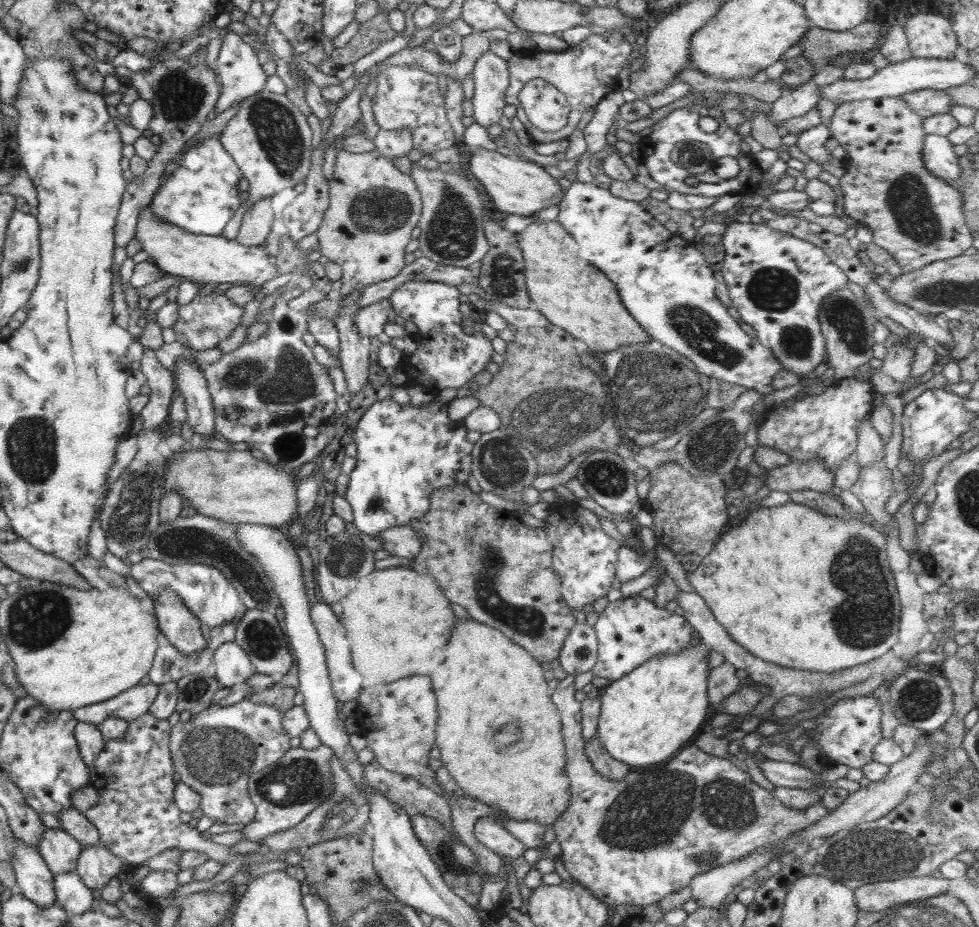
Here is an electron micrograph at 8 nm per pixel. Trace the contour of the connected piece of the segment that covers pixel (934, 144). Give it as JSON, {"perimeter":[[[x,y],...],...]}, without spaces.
{"perimeter":[[[927,134],[924,137],[922,160],[926,170],[946,183],[956,180],[961,175],[959,157],[947,136]]]}

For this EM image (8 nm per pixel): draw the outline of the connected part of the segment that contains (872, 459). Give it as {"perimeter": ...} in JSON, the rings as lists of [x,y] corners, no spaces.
{"perimeter":[[[870,415],[866,419],[862,419],[856,429],[858,440],[855,454],[858,457],[858,464],[861,467],[872,466],[885,455],[885,442],[872,427]]]}

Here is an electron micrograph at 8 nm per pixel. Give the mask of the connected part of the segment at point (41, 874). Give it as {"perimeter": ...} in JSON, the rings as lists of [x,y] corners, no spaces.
{"perimeter":[[[18,838],[14,839],[15,851],[11,866],[15,873],[16,891],[38,907],[44,908],[56,904],[54,874],[40,857],[38,849],[18,841]]]}

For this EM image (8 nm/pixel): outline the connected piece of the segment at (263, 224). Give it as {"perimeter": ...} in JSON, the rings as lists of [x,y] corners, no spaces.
{"perimeter":[[[272,196],[255,202],[243,216],[236,242],[244,246],[261,246],[272,226]]]}

